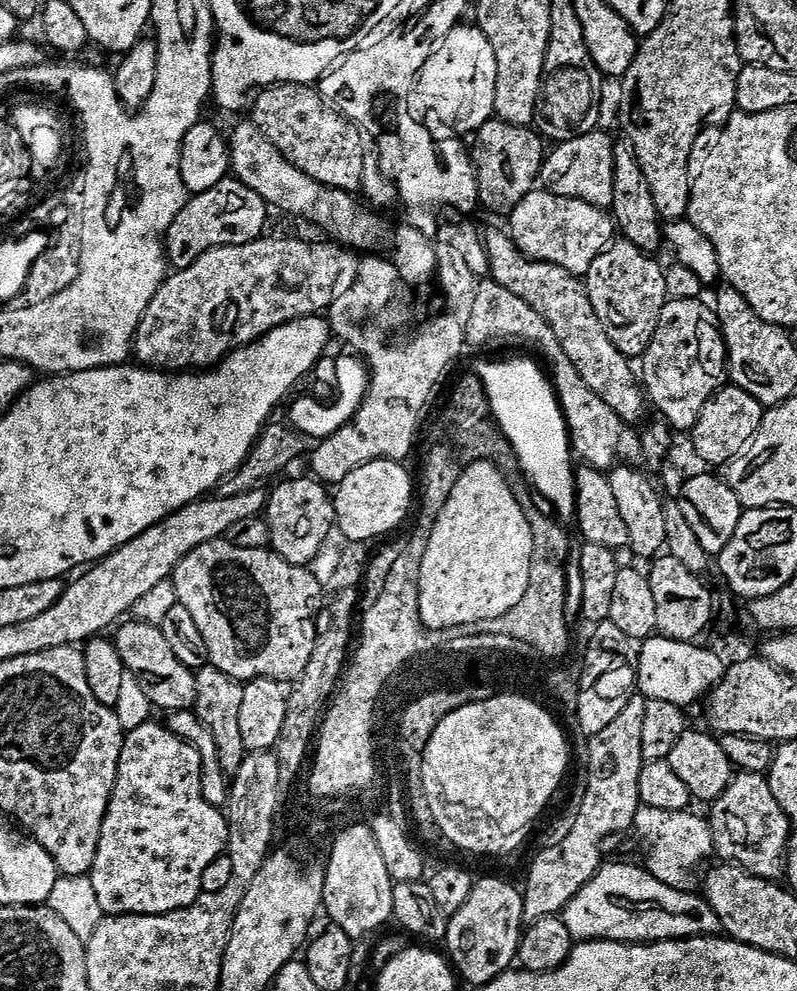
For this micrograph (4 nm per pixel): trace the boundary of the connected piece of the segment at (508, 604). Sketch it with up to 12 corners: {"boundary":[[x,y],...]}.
{"boundary":[[489,460],[461,471],[418,582],[425,628],[502,618],[534,534]]}

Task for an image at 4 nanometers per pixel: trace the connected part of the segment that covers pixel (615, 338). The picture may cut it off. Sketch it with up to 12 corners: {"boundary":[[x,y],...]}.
{"boundary":[[620,238],[594,258],[590,306],[640,358],[670,299],[665,265]]}

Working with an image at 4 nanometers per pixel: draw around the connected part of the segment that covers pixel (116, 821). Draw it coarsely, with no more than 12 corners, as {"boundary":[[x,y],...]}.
{"boundary":[[124,737],[90,873],[103,915],[202,895],[228,817],[200,751]]}

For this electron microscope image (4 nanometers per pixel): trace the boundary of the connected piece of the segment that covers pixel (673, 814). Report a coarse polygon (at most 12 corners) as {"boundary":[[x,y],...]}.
{"boundary":[[641,805],[633,824],[645,868],[663,885],[697,887],[715,853],[711,823]]}

